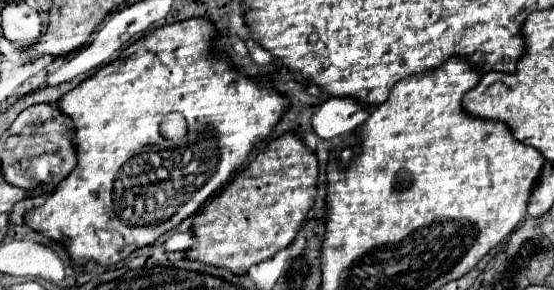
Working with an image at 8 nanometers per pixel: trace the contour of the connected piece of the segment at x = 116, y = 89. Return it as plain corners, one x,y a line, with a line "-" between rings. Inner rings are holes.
202,17
154,29
132,43
120,59
102,67
96,75
58,99
56,107
74,123
78,165
42,207
24,213
24,223
50,241
60,243
68,251
74,267
84,267
90,259
98,265
116,265
132,251
152,245
162,233
174,229
186,217
196,215
210,195
226,185
230,173
248,159
252,145
268,137
286,111
286,97
230,67
224,55
212,53
212,37
214,25
-
174,111
182,113
188,121
188,137
194,139
188,147
168,147
168,139
158,131
162,117
-
160,181
170,181
172,189
166,189
164,197
158,197
158,209
146,209
148,185
158,185
-
98,229
110,233
108,243
100,241

